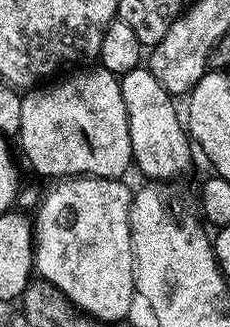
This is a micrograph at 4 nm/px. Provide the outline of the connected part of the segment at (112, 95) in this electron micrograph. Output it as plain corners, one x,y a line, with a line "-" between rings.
95,67
91,71
77,73
71,77
61,80
55,85
44,87
38,86
28,90
23,96
20,105
20,129
17,134
18,140
21,139
21,147
30,165
41,175
51,177
50,179
61,179
64,177
80,177
82,175
93,175
101,178
122,178
128,167
132,166
133,153
131,151
130,130
127,129
126,105
123,104
121,82
118,76
110,73
102,67

